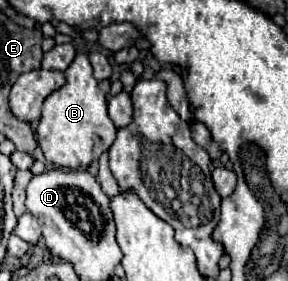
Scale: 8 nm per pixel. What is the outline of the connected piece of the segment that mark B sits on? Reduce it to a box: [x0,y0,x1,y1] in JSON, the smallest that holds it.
[38,54,116,170]

